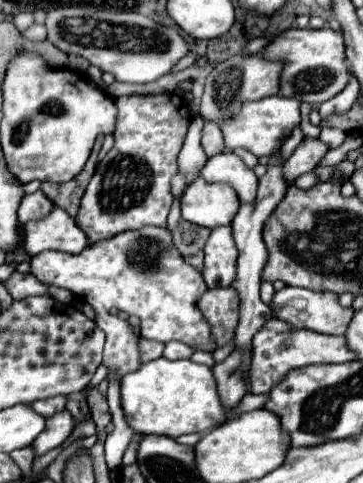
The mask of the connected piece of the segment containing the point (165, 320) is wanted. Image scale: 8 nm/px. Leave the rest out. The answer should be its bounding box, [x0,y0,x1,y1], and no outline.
[31,225,217,353]

